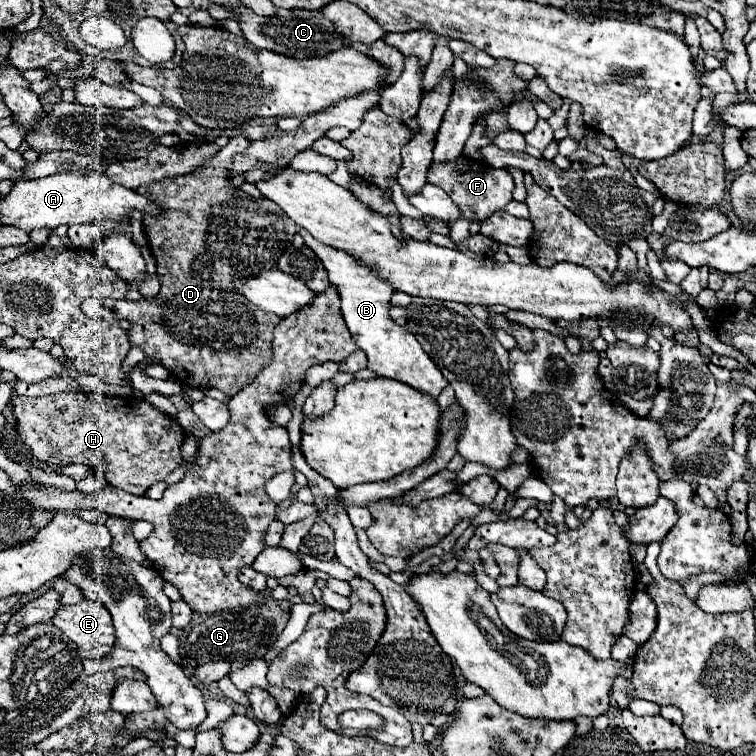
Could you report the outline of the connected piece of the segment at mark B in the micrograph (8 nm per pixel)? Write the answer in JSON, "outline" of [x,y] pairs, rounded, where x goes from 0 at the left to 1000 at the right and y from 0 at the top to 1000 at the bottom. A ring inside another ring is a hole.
{"outline":[[[394,304],[394,310],[402,315],[402,323],[426,344],[437,376],[447,384],[450,392],[450,413],[452,421],[471,450],[474,460],[484,466],[487,471],[487,487],[505,500],[519,500],[532,508],[540,508],[542,513],[566,521],[569,526],[579,526],[579,521],[593,511],[593,503],[579,492],[577,481],[563,471],[553,450],[532,431],[526,431],[516,421],[516,392],[521,384],[516,376],[511,376],[492,354],[484,354],[479,347],[468,344],[468,339],[460,339],[458,333],[439,328],[434,323],[426,323],[415,317],[405,304]]]}

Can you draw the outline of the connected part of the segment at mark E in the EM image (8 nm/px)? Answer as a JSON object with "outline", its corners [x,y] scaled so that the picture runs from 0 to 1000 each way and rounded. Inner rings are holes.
{"outline":[[[108,794],[98,802],[79,802],[69,825],[77,828],[103,854],[106,870],[138,870],[151,854],[151,828],[146,810],[135,799]]]}

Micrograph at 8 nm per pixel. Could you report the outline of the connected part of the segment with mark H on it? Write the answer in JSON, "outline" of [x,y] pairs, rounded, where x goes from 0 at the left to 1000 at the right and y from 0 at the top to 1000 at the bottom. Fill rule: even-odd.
{"outline":[[[82,519],[53,526],[21,524],[13,529],[16,548],[21,550],[21,579],[8,585],[11,590],[29,590],[32,603],[42,603],[56,614],[82,619],[90,614],[111,614],[124,622],[124,627],[169,653],[188,656],[204,640],[217,635],[241,608],[238,590],[246,579],[243,566],[233,553],[212,545],[193,529],[180,529],[180,524],[140,524],[127,519]]]}

